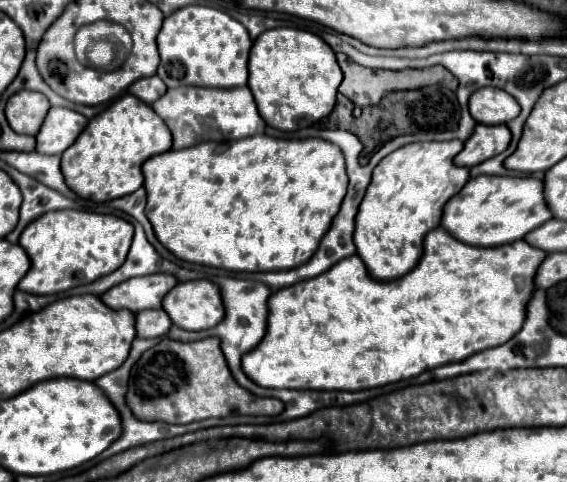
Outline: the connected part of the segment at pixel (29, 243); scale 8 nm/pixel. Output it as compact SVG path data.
M75 209L45 213L45 217L31 221L19 237L19 245L31 259L31 269L17 287L33 295L53 295L77 285L93 283L95 279L109 275L123 265L131 247L131 237L133 225L117 215Z

